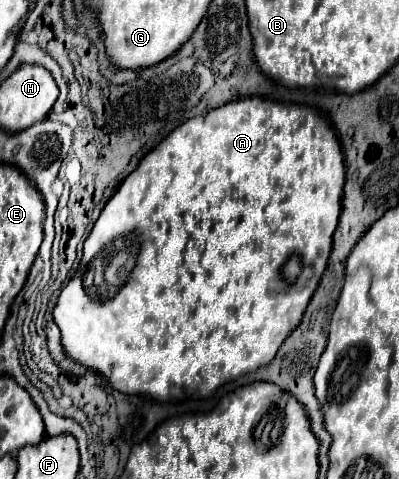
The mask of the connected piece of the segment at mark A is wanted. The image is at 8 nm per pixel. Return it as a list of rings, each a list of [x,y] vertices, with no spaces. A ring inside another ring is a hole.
[[[244,97],[212,109],[206,115],[188,119],[162,143],[158,143],[124,179],[114,197],[104,205],[90,235],[86,237],[78,271],[62,289],[52,313],[62,331],[62,347],[66,355],[94,371],[100,371],[110,379],[112,387],[122,393],[150,395],[160,401],[182,399],[190,393],[212,395],[224,381],[232,381],[248,375],[248,371],[252,373],[260,367],[266,367],[274,359],[286,335],[290,335],[290,331],[300,323],[304,309],[326,269],[332,249],[332,235],[338,227],[338,215],[342,211],[344,183],[346,169],[338,137],[324,113],[314,107],[278,103],[264,97]],[[294,255],[300,263],[300,273],[294,281],[288,281],[284,277],[284,267]]]

